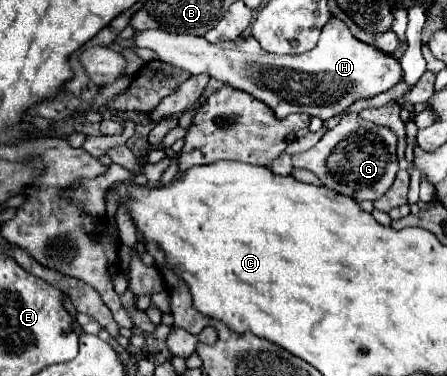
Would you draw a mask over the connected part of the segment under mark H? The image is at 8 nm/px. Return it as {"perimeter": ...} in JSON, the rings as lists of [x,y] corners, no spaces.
{"perimeter":[[[330,18],[324,24],[318,44],[306,54],[276,56],[266,52],[252,36],[210,44],[200,36],[172,34],[164,30],[136,32],[134,44],[154,50],[158,58],[170,66],[190,74],[208,74],[252,94],[272,108],[278,118],[286,118],[292,112],[306,112],[308,116],[328,120],[344,112],[352,102],[386,92],[402,80],[402,66],[394,56],[356,40],[348,26],[338,18]]]}

